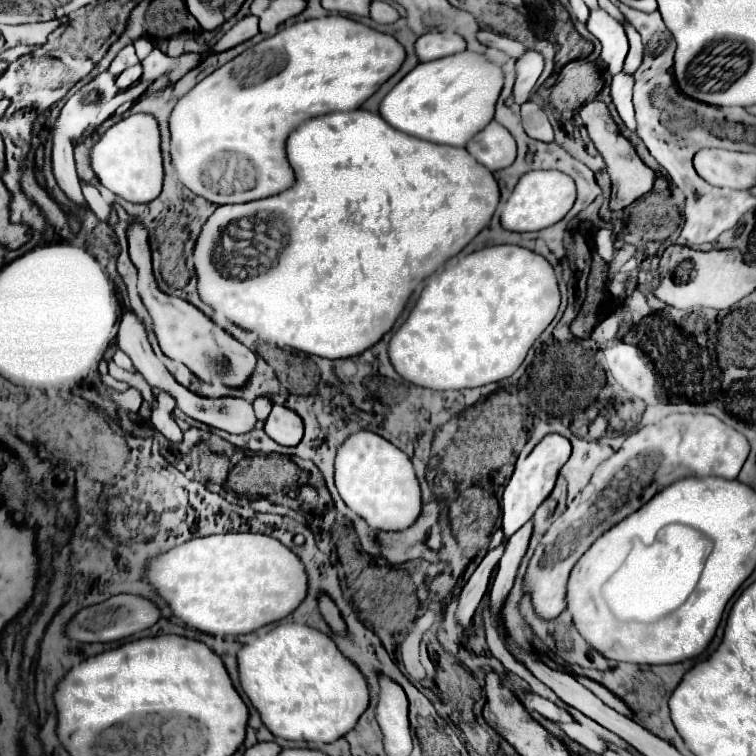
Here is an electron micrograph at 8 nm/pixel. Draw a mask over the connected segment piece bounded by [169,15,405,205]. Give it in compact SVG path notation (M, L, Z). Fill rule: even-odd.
M329 15L329 17L319 17L319 19L309 19L309 21L303 21L303 23L293 23L285 29L281 29L277 35L269 37L269 39L263 39L261 43L253 45L251 49L247 49L245 53L241 53L239 57L231 59L229 63L225 63L223 67L219 67L217 71L213 71L211 75L207 75L205 79L201 79L189 93L185 93L179 103L175 105L171 117L169 117L169 131L171 131L171 147L169 147L169 153L171 153L171 161L173 161L173 167L175 167L175 173L177 173L177 179L189 189L193 191L195 195L207 199L209 203L215 203L215 205L225 205L225 203L247 203L247 201L255 201L255 199L263 199L263 197L271 197L271 195L277 195L285 189L289 189L293 185L293 169L289 167L287 163L287 157L285 157L285 139L287 135L297 129L303 121L311 119L311 117L317 117L321 113L331 113L331 111L351 111L351 109L357 109L361 107L403 63L405 59L405 49L391 37L391 35L385 35L385 33L379 33L371 27L365 27L349 17L343 17L343 15ZM231 153L231 157L223 163L223 157ZM235 157L241 157L235 165Z

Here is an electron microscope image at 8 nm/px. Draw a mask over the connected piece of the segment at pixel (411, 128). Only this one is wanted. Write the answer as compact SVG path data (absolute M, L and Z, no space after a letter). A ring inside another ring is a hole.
M461 51L443 59L435 59L429 63L419 63L413 71L409 71L381 101L379 113L381 117L391 123L391 127L439 145L453 145L453 147L463 147L481 127L485 127L493 119L495 103L503 87L503 71L499 65L487 61L479 53L471 51Z

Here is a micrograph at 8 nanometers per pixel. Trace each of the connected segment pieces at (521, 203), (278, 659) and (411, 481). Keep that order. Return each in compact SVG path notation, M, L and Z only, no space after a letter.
M529 171L517 181L515 189L511 191L507 203L501 209L499 223L507 231L517 231L517 233L539 231L539 229L545 229L545 227L557 223L559 219L563 219L565 213L569 211L569 207L573 205L573 199L575 199L575 187L573 187L573 181L569 177L565 177L565 173Z
M285 623L277 627L261 627L253 633L249 641L237 651L239 681L249 697L251 705L257 709L263 725L285 741L305 741L305 743L333 743L351 731L361 717L361 711L369 705L369 689L357 667L347 661L333 639L319 633L317 629Z
M377 433L349 435L335 455L335 487L345 505L367 521L371 529L407 529L421 511L421 491L409 457Z

